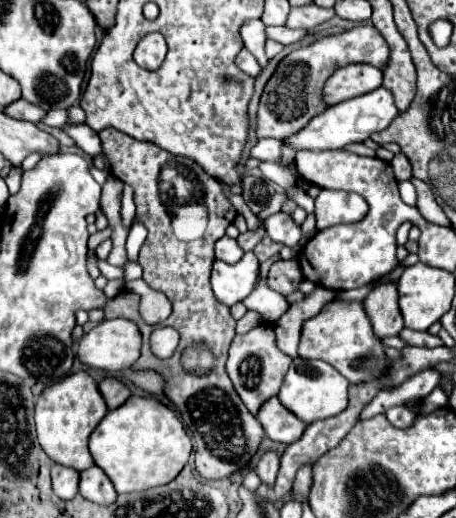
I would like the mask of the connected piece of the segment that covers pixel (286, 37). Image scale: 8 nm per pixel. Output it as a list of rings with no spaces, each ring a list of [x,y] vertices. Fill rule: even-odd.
[[[267,27],[267,37],[275,39],[283,45],[291,45],[297,43],[301,39],[305,39],[309,35],[307,29],[287,29],[287,27]]]

